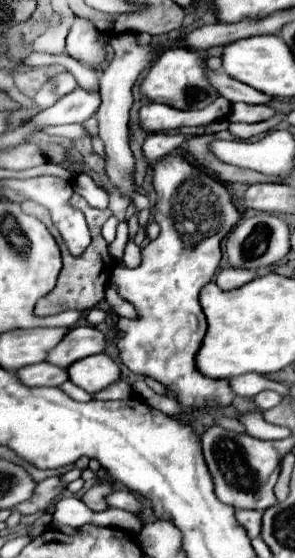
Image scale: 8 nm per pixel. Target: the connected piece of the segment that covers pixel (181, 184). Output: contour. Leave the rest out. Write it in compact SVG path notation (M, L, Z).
M169 155L153 167L153 185L159 195L159 201L153 207L153 215L161 227L157 239L149 241L141 249L141 265L135 269L127 269L117 265L111 283L117 285L117 291L123 299L127 299L135 311L135 319L121 317L117 327L121 331L121 339L117 343L121 363L127 365L137 375L147 375L157 379L169 389L169 395L175 397L183 407L207 407L207 401L217 401L219 405L231 405L235 393L229 389L227 381L221 379L207 379L195 369L195 353L201 347L203 335L207 331L207 321L199 305L199 291L207 285L221 261L219 241L235 227L241 219L241 213L231 203L231 197L223 183L209 177L199 167L193 167L185 161L183 155Z

